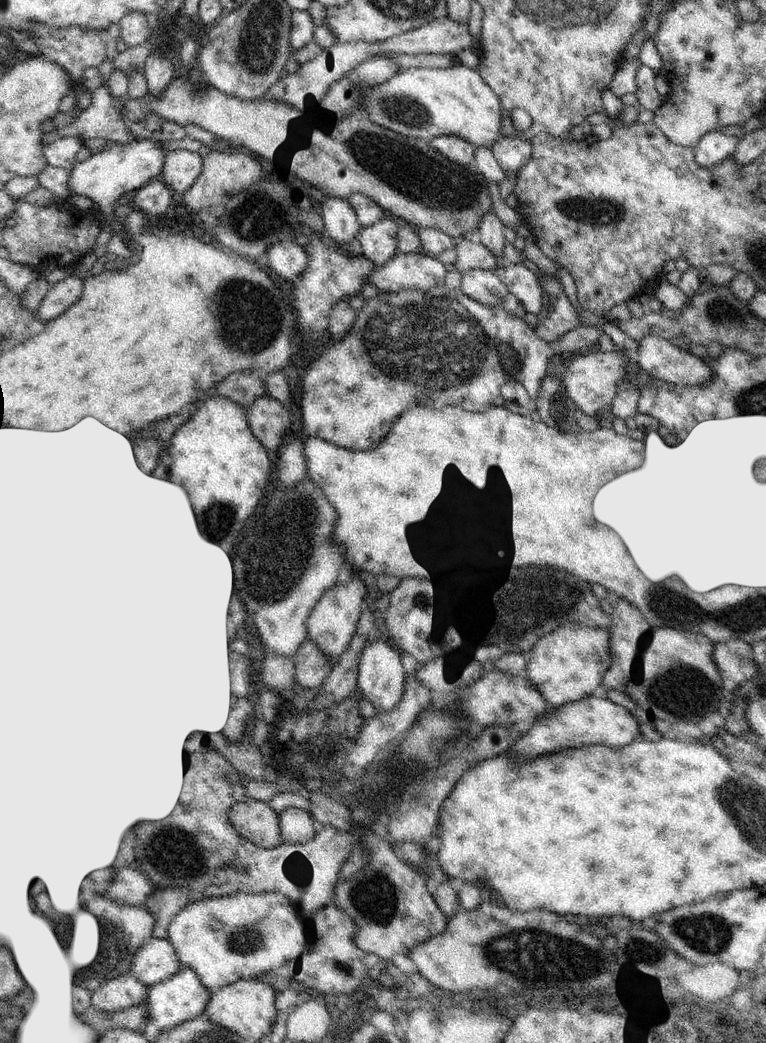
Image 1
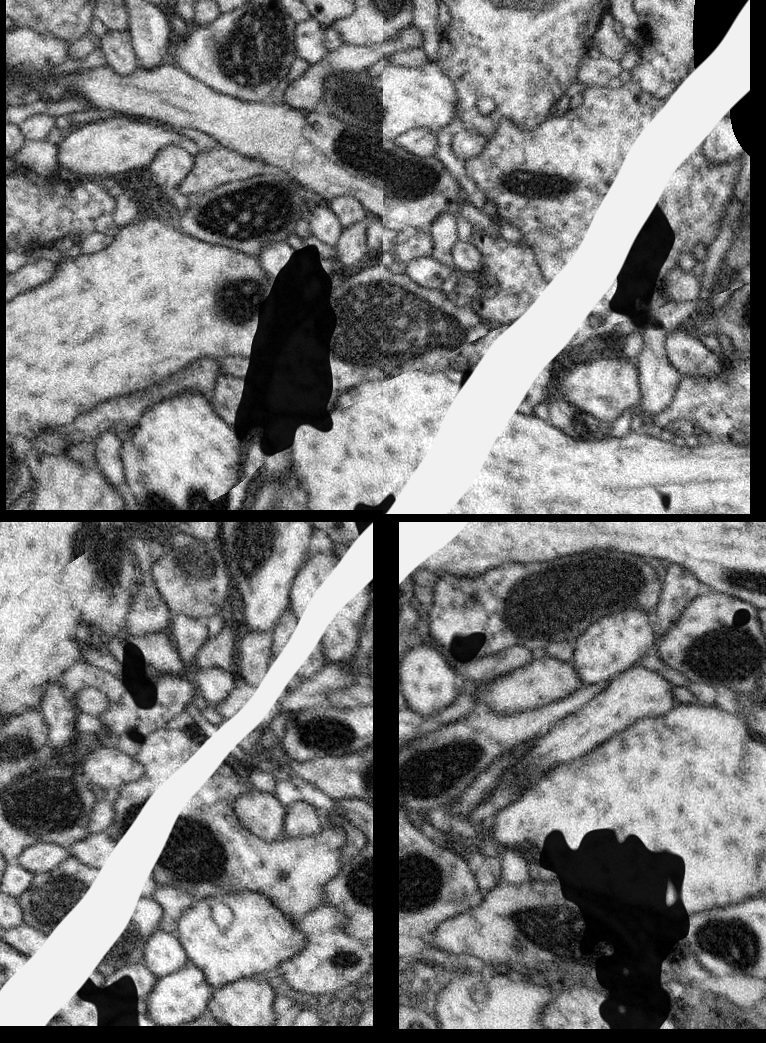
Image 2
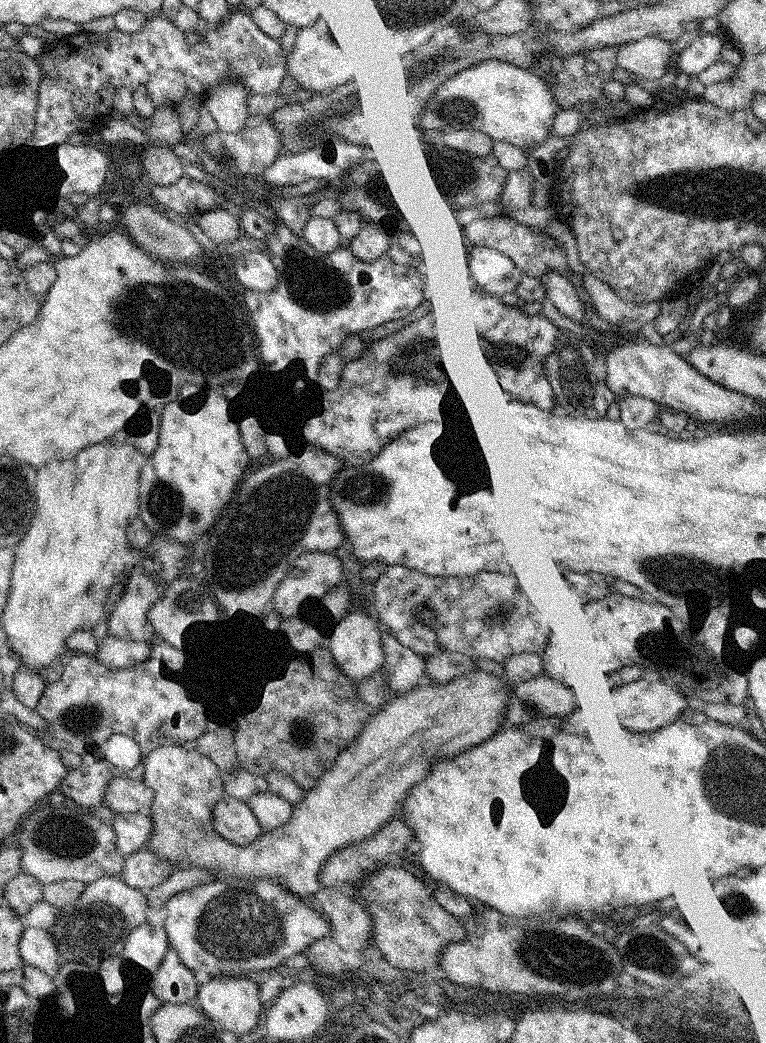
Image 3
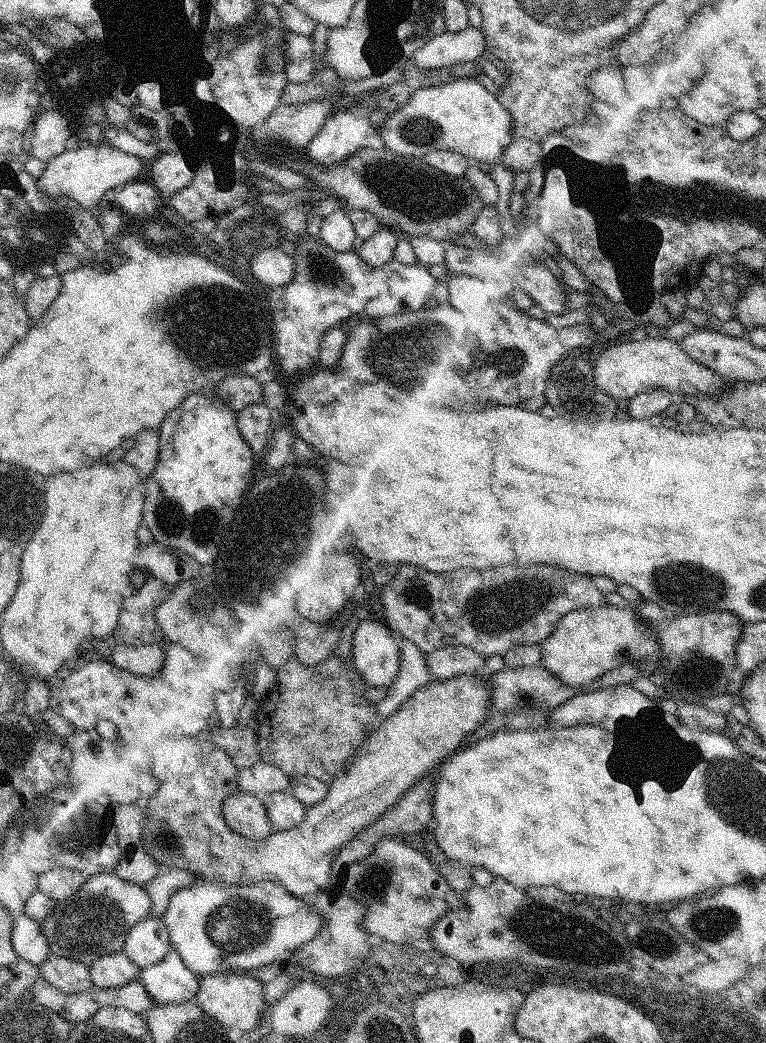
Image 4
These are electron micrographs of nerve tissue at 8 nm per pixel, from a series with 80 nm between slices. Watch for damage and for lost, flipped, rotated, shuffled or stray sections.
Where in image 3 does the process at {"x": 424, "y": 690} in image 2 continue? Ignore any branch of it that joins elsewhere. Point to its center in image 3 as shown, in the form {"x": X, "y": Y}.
{"x": 354, "y": 643}

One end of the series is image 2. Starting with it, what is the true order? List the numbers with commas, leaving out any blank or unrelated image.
2, 1, 4, 3

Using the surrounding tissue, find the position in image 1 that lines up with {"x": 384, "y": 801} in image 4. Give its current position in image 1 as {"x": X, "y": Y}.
{"x": 387, "y": 818}

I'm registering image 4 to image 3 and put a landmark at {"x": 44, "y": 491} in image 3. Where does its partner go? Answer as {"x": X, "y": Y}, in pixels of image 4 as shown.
{"x": 52, "y": 500}

